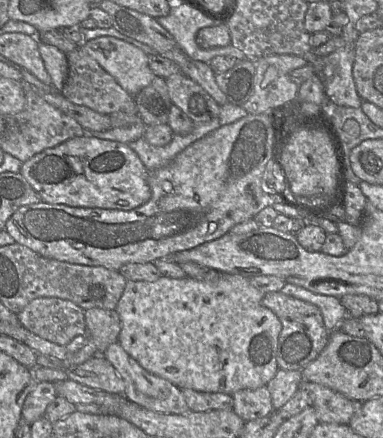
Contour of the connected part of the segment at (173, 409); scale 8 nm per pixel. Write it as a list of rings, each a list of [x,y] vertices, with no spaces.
[[[119,342],[111,344],[102,354],[116,369],[118,375],[124,380],[126,390],[124,396],[139,406],[165,414],[186,414],[190,412],[182,391],[170,381],[154,375],[145,370],[122,348]]]

